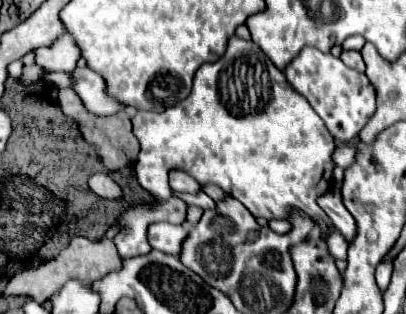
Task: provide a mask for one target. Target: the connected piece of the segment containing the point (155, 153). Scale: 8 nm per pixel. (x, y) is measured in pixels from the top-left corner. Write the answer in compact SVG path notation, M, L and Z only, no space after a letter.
M232 37L222 59L198 69L194 89L184 101L162 113L134 113L134 135L140 141L140 153L136 159L136 175L140 185L148 189L156 201L166 201L170 197L168 173L172 169L180 169L192 175L200 185L212 183L222 187L228 195L242 201L254 217L264 217L268 221L288 219L292 213L290 207L296 207L312 221L324 219L332 229L332 221L318 207L316 199L332 185L332 171L336 167L332 155L336 151L336 139L330 135L310 103L292 87L284 85L286 83L280 71L276 71L274 63L254 41Z

